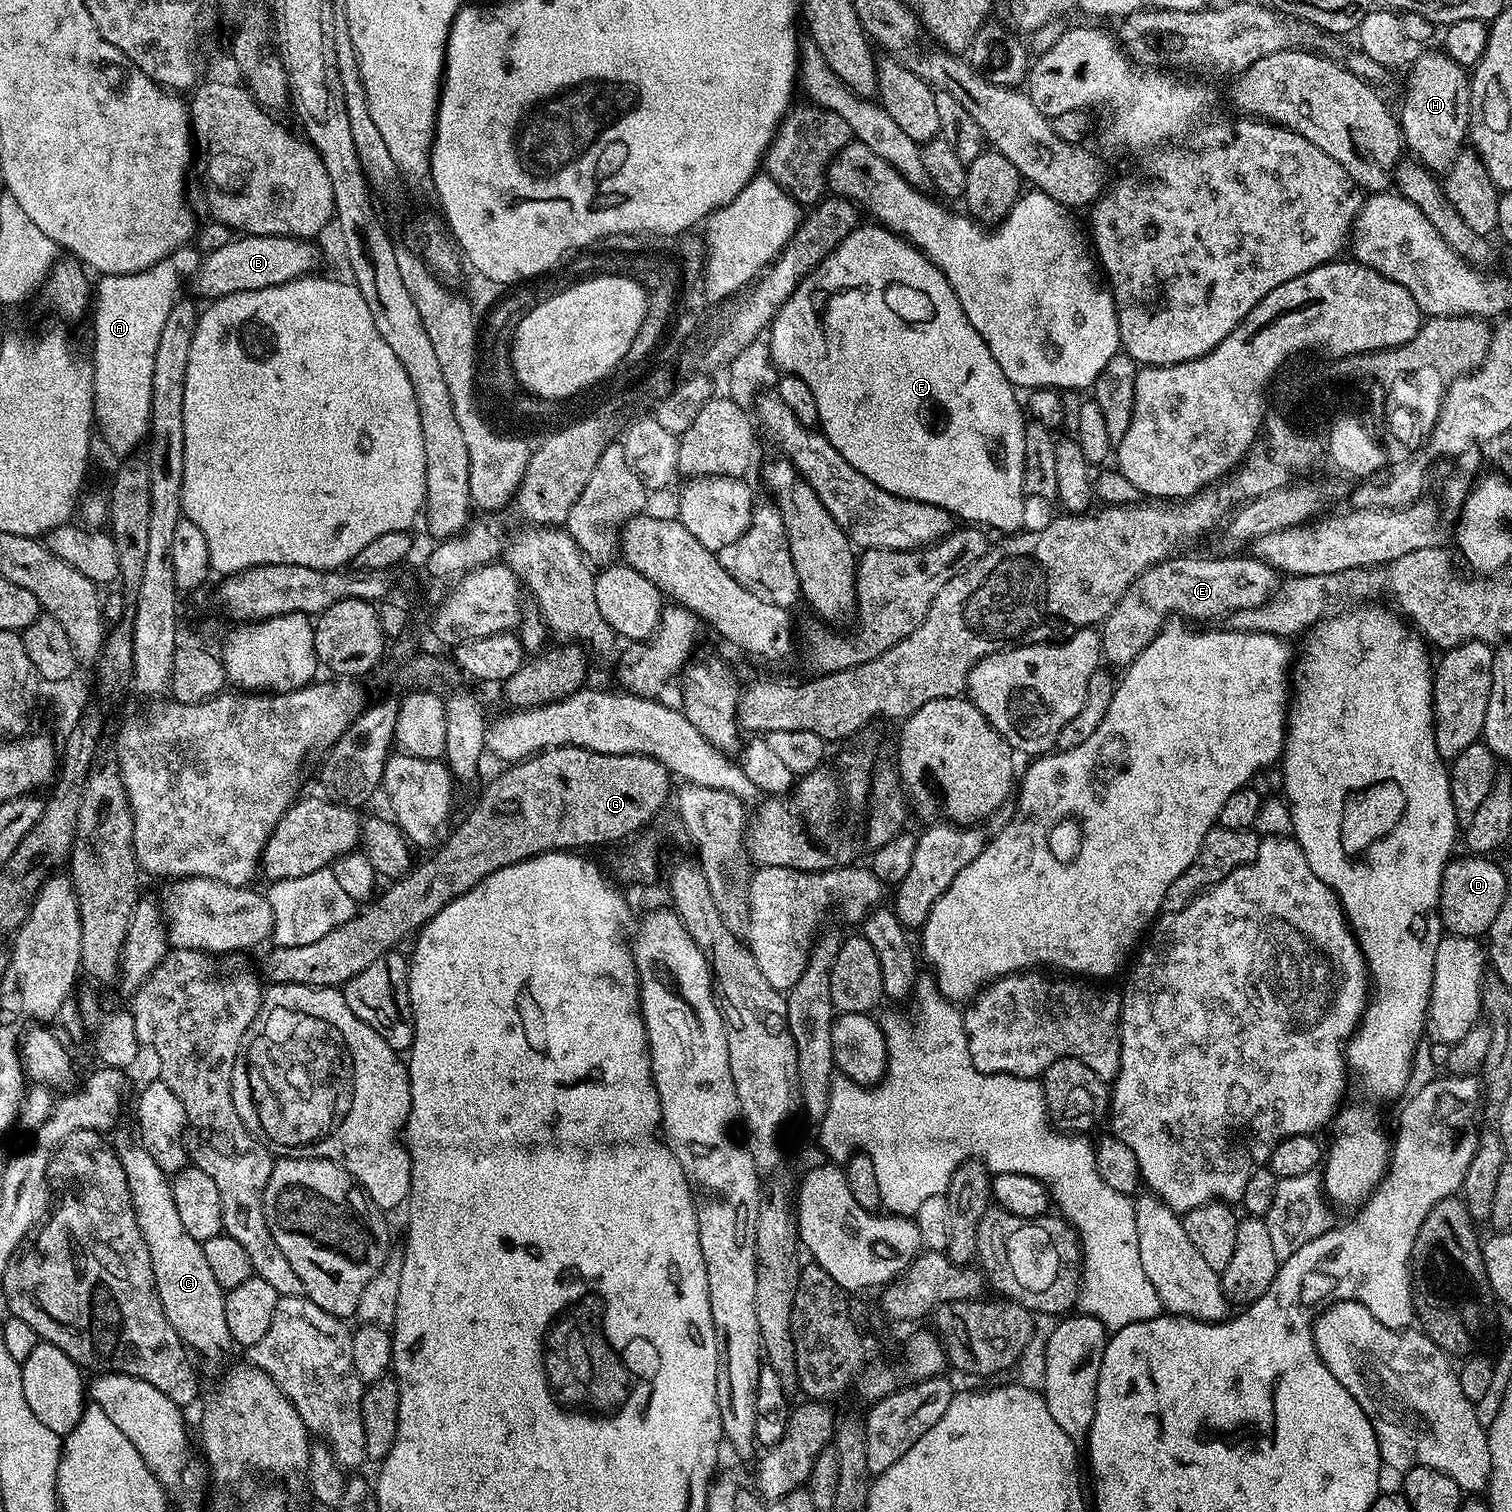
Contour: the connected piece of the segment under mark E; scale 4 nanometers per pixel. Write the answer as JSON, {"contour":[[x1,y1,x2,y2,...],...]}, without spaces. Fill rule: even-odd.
{"contour":[[1177,554,1153,568,1147,568,1141,576,1134,578,1134,582,1130,582,1126,594,1122,594,1112,613,1102,622,1102,656,1107,663,1109,660,1119,666,1131,664,1132,659,1169,623,1168,616,1185,616,1188,620,1212,620,1215,616,1224,618,1238,610,1262,606,1262,602,1269,600,1282,583,1276,569,1250,554,1220,556,1217,560,1184,555,1188,554]]}

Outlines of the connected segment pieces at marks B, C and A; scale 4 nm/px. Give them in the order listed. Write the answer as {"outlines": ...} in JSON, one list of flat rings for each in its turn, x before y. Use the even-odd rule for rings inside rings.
{"outlines":[[[241,235,221,248,213,247,208,257,196,268,197,297,219,298,246,290,266,290,270,286,283,288,286,282,315,273,320,264,320,252,313,241,294,236]],[[132,1140,115,1141,114,1147,128,1179,142,1238,150,1250,156,1293,160,1296,170,1326,174,1326,185,1345,195,1355,197,1352,202,1359,216,1364,223,1358,224,1351,234,1344,226,1326,225,1289,218,1286,206,1263,203,1243,184,1232,182,1218,178,1218,178,1206,174,1206,169,1173,163,1172,158,1162,150,1158,143,1144]],[[171,261,156,263,144,271,124,275,101,275,94,288,94,350,92,361,92,385,94,386,95,425,106,432,109,450,119,458,131,457,133,452,151,431,153,372,155,351,159,335,167,315,178,299,178,272]]]}

